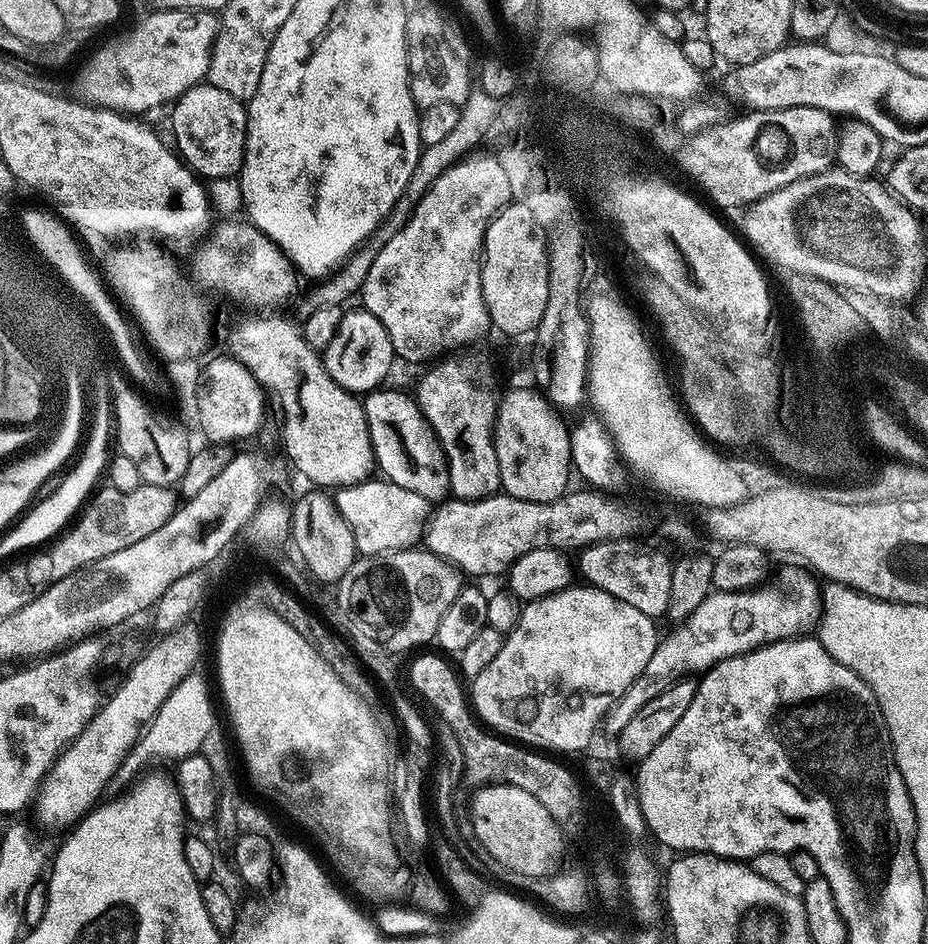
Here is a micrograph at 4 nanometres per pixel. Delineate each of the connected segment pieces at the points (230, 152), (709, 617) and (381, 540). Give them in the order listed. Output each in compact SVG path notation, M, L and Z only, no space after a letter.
M201 82L182 93L172 109L172 132L176 135L177 144L175 147L197 177L235 177L244 165L244 147L248 137L245 105L226 94L226 90L218 90L213 84Z
M800 562L792 563L796 564L786 565L769 584L761 583L751 590L709 592L683 622L673 627L676 629L665 640L663 637L657 643L642 674L634 678L626 694L608 712L602 724L603 731L619 734L626 722L656 702L651 700L667 693L672 685L681 683L691 672L703 674L721 660L741 656L743 652L752 652L777 640L800 638L811 633L808 631L819 625L822 615L822 584L819 584L821 581L813 569Z
M387 478L376 479L341 487L334 496L342 518L346 518L354 534L356 551L361 557L392 554L397 549L419 545L430 520L430 501L422 498L422 494L414 494L414 490L406 490Z

